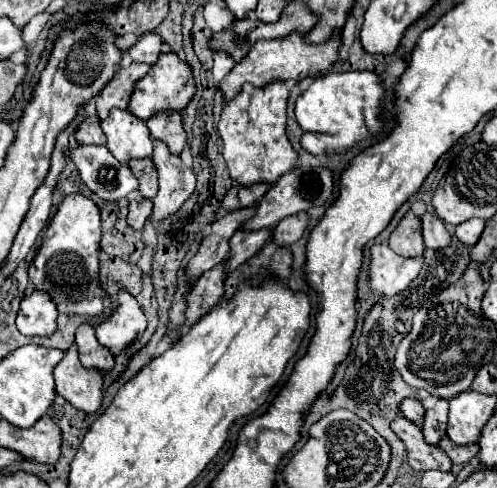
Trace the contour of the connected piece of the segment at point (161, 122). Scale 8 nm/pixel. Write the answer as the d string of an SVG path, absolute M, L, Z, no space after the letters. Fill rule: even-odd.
M173 112L173 114L157 114L151 120L147 120L147 128L151 130L151 136L155 140L163 140L169 146L171 154L181 156L181 152L187 146L187 134L183 130L181 124L181 114Z

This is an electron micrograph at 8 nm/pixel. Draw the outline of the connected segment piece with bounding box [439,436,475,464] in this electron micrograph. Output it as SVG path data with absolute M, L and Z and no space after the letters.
M445 436L445 438L441 438L439 448L441 448L449 458L451 458L451 462L453 462L453 464L465 464L465 462L469 462L469 460L475 456L475 450L471 452L471 450L469 450L469 446L457 446L455 442L447 440L447 436Z

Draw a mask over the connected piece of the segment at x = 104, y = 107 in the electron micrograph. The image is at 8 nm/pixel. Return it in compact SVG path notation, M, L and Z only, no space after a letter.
M131 62L127 66L123 66L111 80L109 84L95 96L95 104L97 104L97 116L101 120L105 120L109 116L109 110L113 106L117 108L127 108L129 100L131 100L131 92L135 90L135 84L151 70L149 64L139 64L139 62Z

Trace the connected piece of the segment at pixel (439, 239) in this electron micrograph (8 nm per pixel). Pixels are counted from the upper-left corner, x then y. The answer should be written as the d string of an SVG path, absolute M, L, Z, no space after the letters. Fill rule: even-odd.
M425 212L421 216L421 232L423 232L425 246L433 248L433 250L445 248L449 244L449 240L451 240L449 228L435 214L429 214L429 212Z

